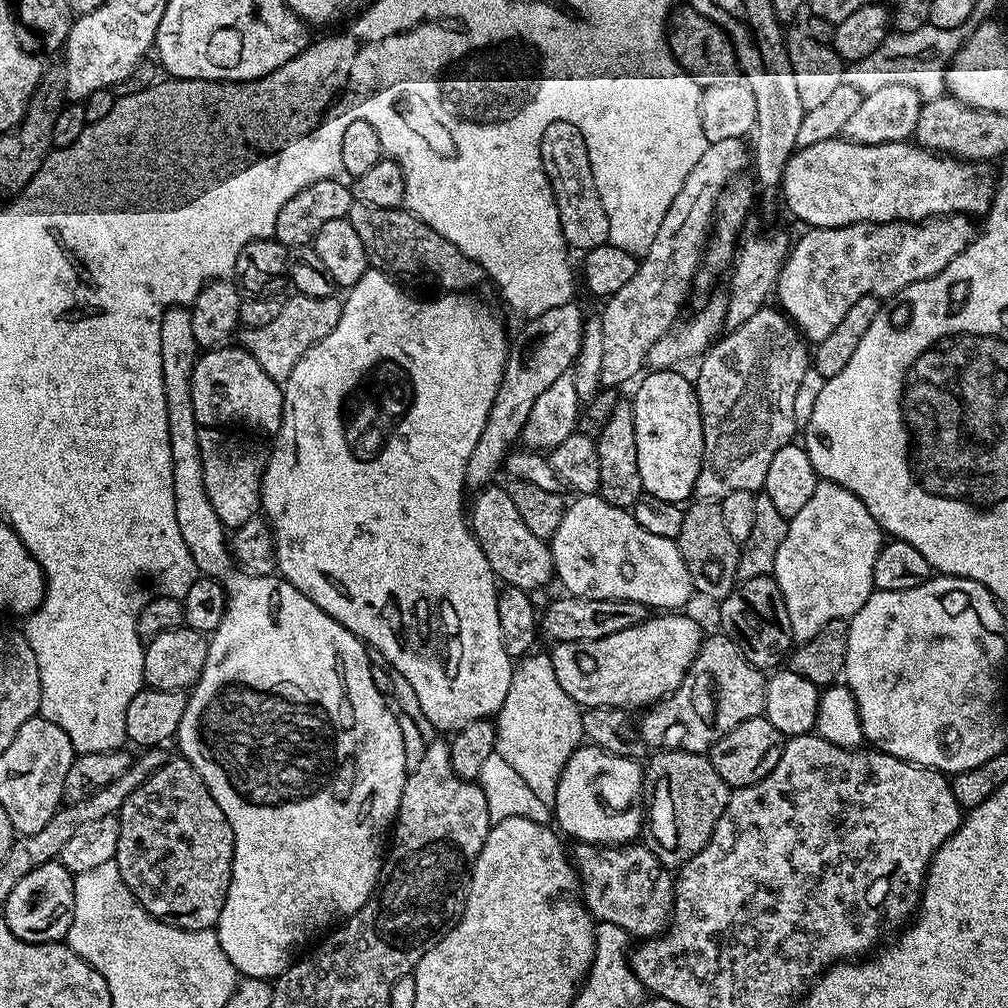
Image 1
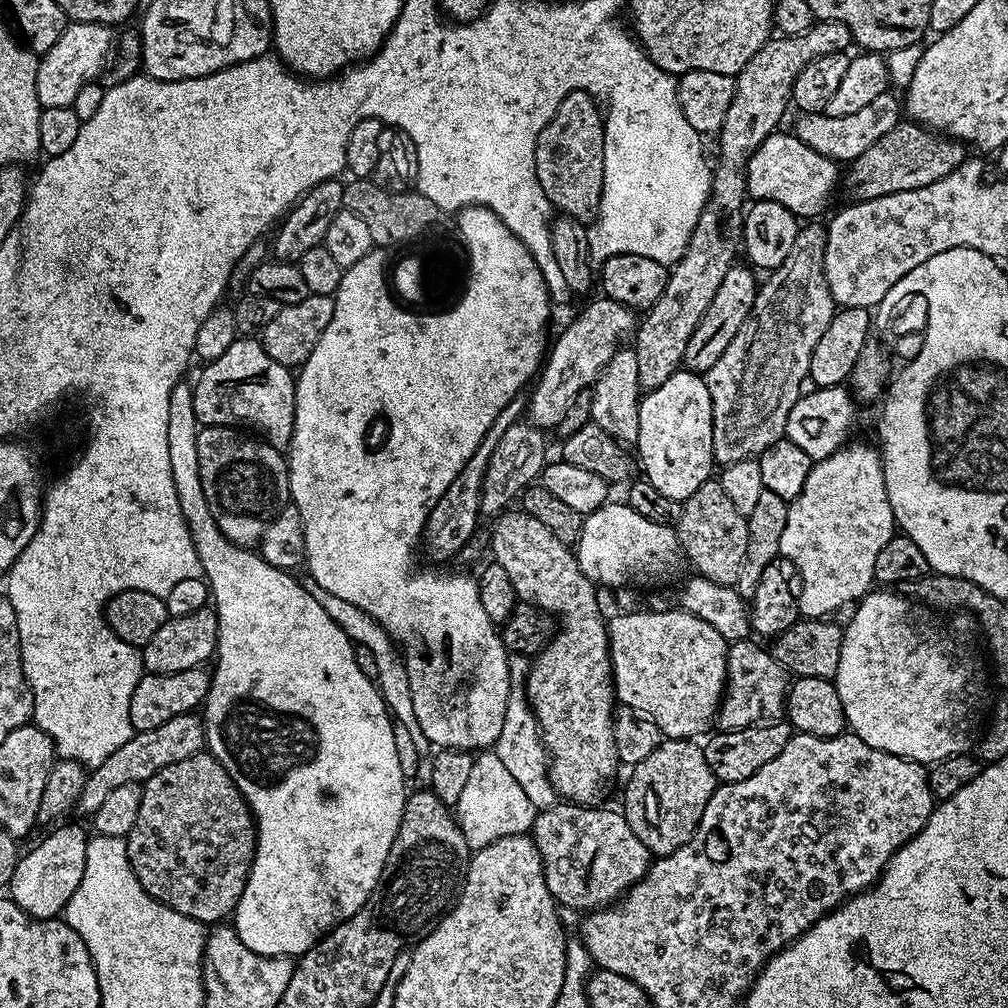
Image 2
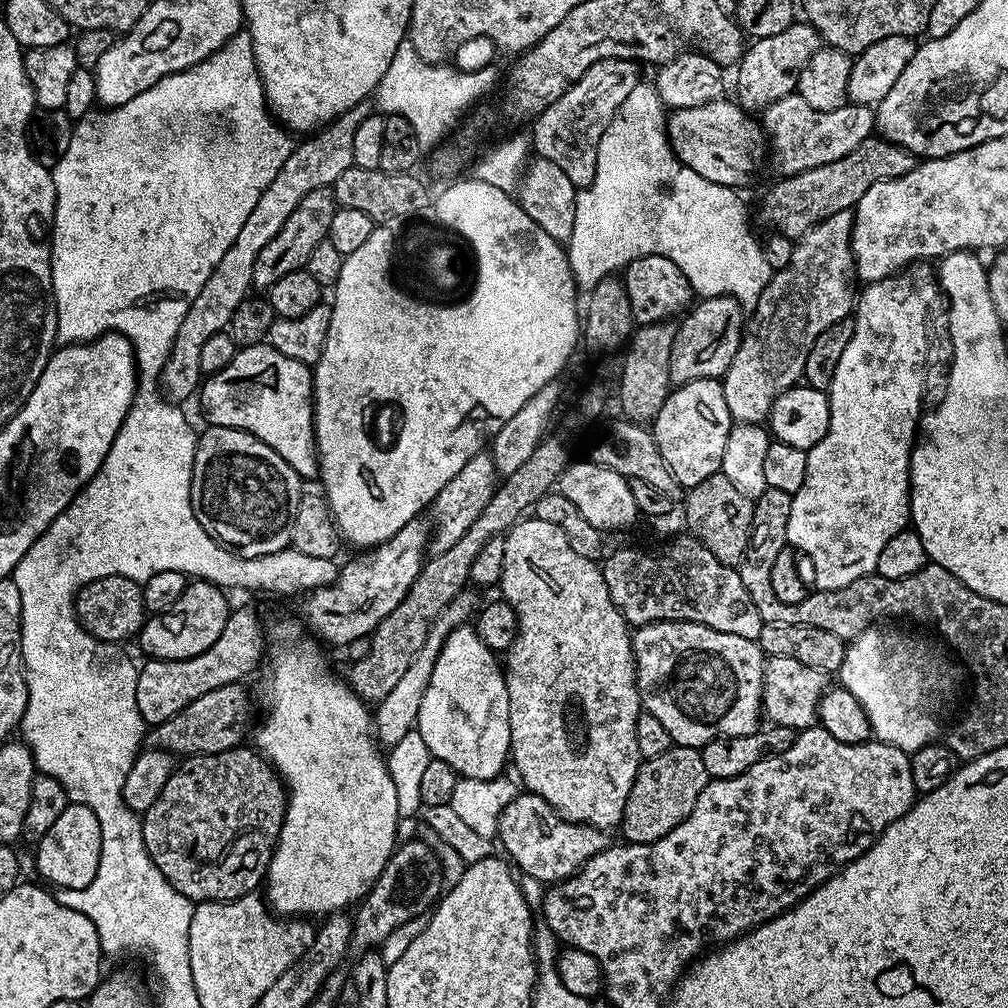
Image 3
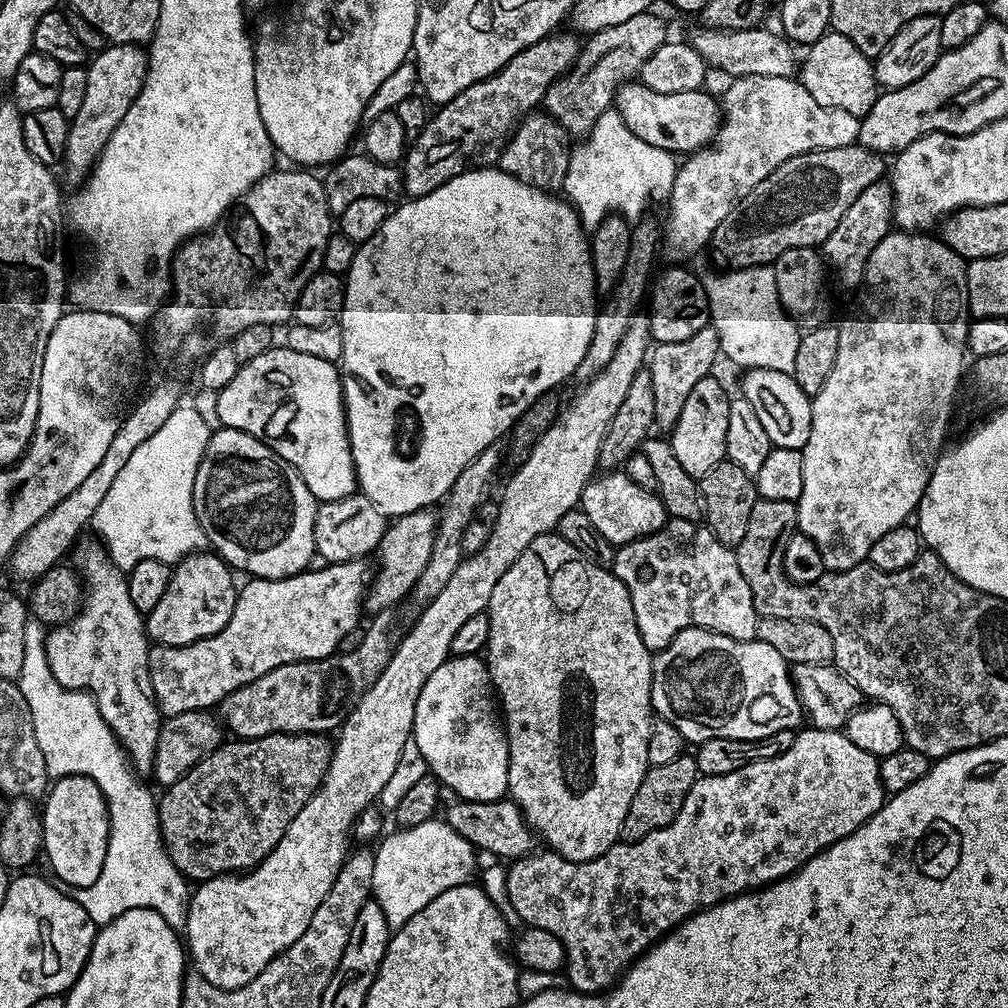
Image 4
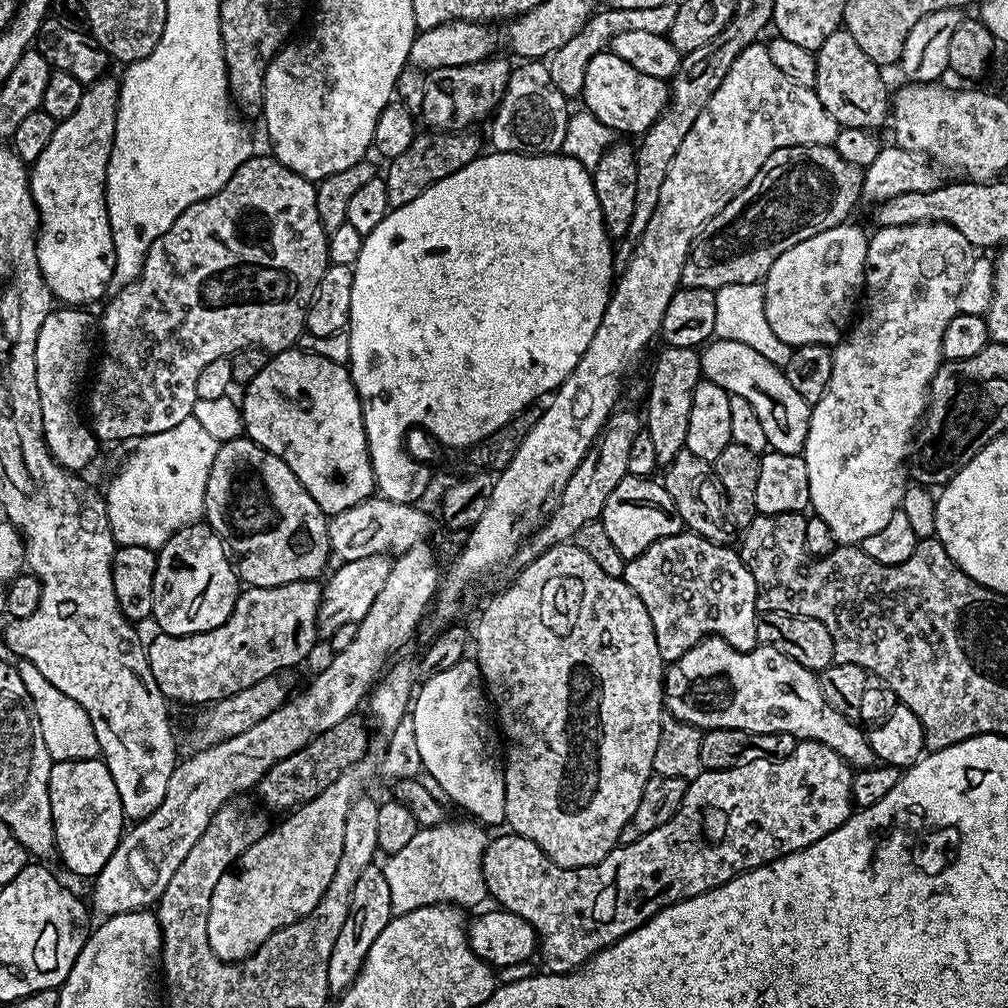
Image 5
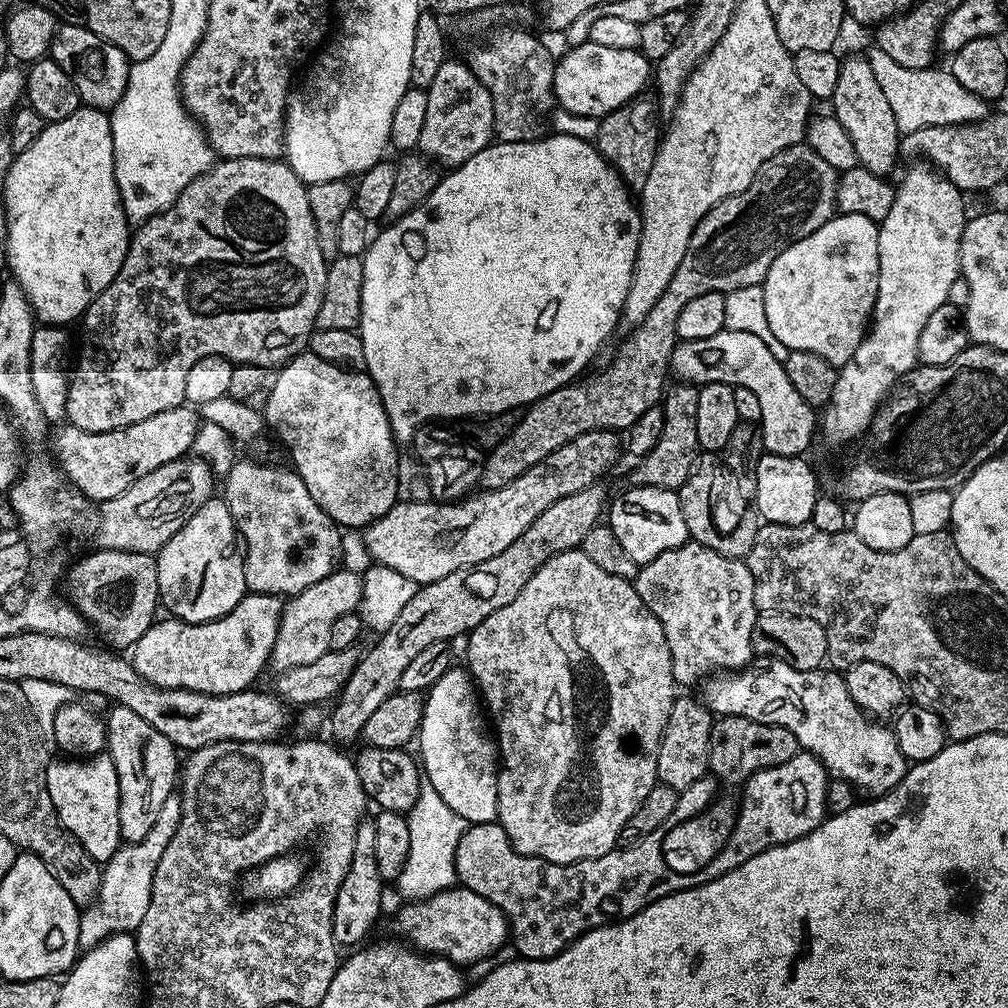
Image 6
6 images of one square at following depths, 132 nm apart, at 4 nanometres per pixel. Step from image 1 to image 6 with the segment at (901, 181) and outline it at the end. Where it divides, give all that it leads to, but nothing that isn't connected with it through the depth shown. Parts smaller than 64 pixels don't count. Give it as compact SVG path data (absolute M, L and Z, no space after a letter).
M594 43L577 44L567 49L564 57L556 60L552 95L555 103L576 116L599 118L618 110L649 87L653 65L635 48L613 50L611 46Z

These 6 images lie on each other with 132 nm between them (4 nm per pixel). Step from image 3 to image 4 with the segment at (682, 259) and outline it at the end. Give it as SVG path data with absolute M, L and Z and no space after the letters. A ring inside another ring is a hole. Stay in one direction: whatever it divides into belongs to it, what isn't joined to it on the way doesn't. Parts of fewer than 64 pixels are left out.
M609 110L594 122L587 137L571 149L568 154L568 169L564 179L563 195L576 209L585 229L597 228L605 216L619 214L629 222L645 215L652 199L667 201L674 186L678 167L675 155L661 148L642 142L642 138L624 126L622 118ZM763 264L757 268L741 268L727 270L717 276L703 277L704 289L710 302L712 318L710 327L718 334L720 342L720 356L728 359L730 363L737 364L740 370L761 368L762 370L778 370L791 372L794 370L794 357L798 355L798 342L801 329L796 329L797 321L787 315L780 304L780 295L776 285L775 267Z

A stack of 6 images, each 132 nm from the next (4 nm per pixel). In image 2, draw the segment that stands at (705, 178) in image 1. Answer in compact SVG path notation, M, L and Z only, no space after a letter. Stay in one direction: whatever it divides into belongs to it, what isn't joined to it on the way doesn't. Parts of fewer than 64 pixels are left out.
M599 298L600 300L592 300L588 305L585 306L584 309L581 310L580 314L573 318L572 321L569 322L568 325L564 328L564 333L561 334L560 337L557 338L556 341L551 341L550 351L547 353L546 359L543 361L542 369L539 371L538 377L535 379L534 385L536 384L536 389L532 392L532 397L527 397L526 400L526 416L527 419L532 423L532 425L536 428L543 428L545 430L551 430L551 428L556 428L560 423L563 422L564 419L568 416L568 411L571 410L572 407L576 404L576 395L579 394L580 391L591 389L592 385L595 384L597 378L600 377L600 372L606 366L606 362L610 362L610 358L613 354L617 352L617 350L621 347L620 340L624 340L633 335L634 329L638 323L637 317L635 316L633 309L628 308L624 304L619 304L618 302L614 302L613 300L607 298Z

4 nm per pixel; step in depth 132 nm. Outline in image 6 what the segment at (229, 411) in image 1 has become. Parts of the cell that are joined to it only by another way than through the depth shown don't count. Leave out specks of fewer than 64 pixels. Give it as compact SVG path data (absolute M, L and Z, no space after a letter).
M305 350L275 373L263 400L265 425L273 428L277 438L288 447L292 455L291 467L300 475L302 482L306 482L306 490L310 490L314 502L318 502L318 506L322 506L322 510L337 525L363 530L397 504L398 445L392 436L392 427L386 418L376 383L367 371L348 372L330 362L322 362L322 358Z

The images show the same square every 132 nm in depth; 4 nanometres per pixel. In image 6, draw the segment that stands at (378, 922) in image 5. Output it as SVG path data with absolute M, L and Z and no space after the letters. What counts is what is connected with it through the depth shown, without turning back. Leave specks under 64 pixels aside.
M365 818L356 825L354 858L350 858L350 870L346 870L346 878L342 878L342 886L338 886L338 894L334 898L332 936L337 945L360 946L369 939L367 936L371 934L372 927L375 926L376 919L380 916L380 903L384 900L384 888L386 888L386 882L380 877L378 854L374 850L374 826L371 819Z

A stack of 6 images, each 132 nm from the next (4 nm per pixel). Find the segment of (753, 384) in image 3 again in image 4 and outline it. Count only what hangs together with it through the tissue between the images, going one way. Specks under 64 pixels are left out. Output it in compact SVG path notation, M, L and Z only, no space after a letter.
M887 183L866 186L866 190L862 190L854 202L850 202L850 210L842 214L842 222L834 226L822 245L823 259L831 271L832 268L836 271L842 287L859 289L863 285L866 262L874 246L878 246L878 242L888 235L892 223L892 190Z

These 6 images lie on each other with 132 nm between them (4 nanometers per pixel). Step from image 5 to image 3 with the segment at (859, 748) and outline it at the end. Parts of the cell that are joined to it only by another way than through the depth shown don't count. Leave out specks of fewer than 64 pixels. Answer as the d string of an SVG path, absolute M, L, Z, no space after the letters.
M660 620L656 624L641 624L639 627L632 632L632 653L636 659L636 688L640 692L640 702L643 708L643 711L654 714L654 718L658 718L658 722L662 722L662 726L666 726L666 734L670 734L673 745L679 746L681 748L703 748L704 745L708 744L714 738L719 736L741 736L742 734L750 734L751 732L757 731L762 724L762 682L764 681L764 662L765 654L760 649L759 643L757 641L751 640L750 638L738 638L738 634L722 634L718 630L714 630L710 626L705 624L695 624L689 620Z

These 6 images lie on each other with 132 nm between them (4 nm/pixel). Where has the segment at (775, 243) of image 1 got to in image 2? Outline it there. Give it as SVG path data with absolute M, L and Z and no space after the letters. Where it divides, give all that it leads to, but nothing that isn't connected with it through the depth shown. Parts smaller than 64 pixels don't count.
M734 266L726 270L726 278L722 278L722 286L718 286L710 306L706 306L706 312L702 314L702 320L698 322L698 326L694 326L694 334L690 334L686 342L683 367L687 371L707 374L710 366L714 366L714 362L718 362L718 358L726 354L726 346L730 346L734 334L742 330L742 322L746 322L754 306L758 279L756 280L757 273L751 267L740 267Z

